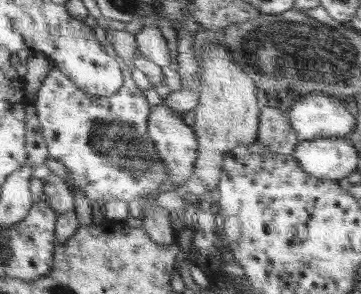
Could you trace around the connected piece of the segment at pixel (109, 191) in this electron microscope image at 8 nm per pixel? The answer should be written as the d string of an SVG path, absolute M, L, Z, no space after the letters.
M122 64L121 71L124 75L123 85L117 93L103 97L85 92L63 71L53 67L43 79L37 97L32 102L37 109L37 116L43 130L41 133L47 144L49 157L65 165L71 179L68 184L71 193L75 195L76 191L80 191L85 194L89 198L91 207L105 206L113 199L127 203L133 199L141 202L145 196L156 197L159 185L168 183L167 169L148 134L148 118L152 107L147 103L143 90L133 83L129 66Z

